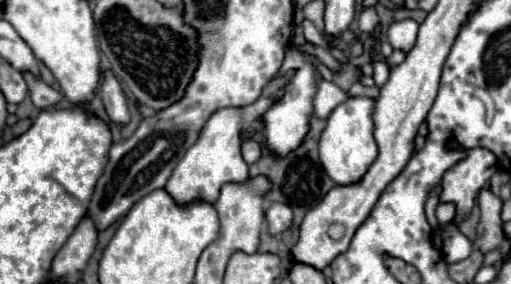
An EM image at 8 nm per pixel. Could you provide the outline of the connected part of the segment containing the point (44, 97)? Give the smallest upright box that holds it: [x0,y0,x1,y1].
[25,74,63,110]

